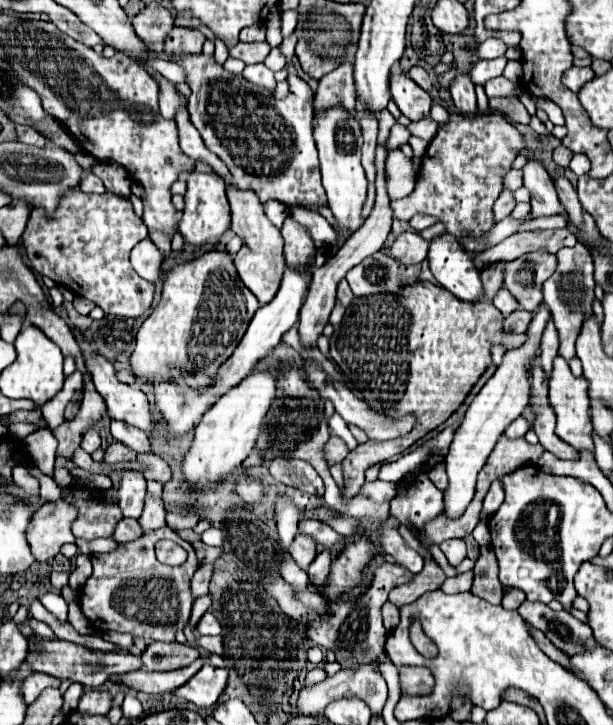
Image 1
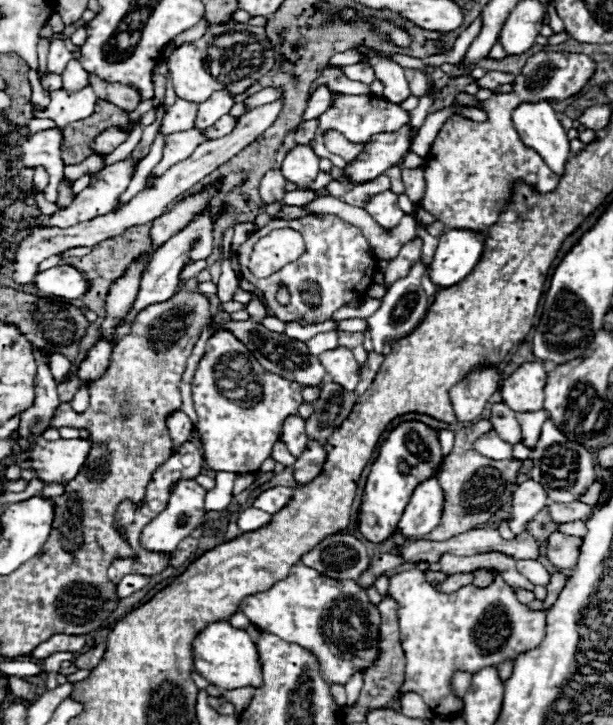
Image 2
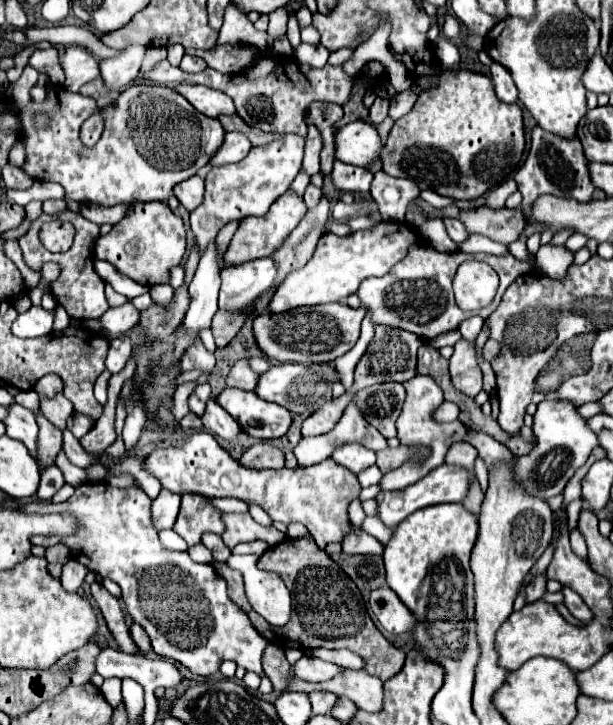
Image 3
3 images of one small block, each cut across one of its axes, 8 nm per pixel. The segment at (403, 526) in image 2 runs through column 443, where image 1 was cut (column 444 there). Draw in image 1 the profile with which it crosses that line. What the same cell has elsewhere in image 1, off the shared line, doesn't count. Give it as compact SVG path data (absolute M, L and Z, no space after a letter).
M542 304L534 312L534 316L528 324L528 330L524 332L526 342L504 354L504 360L496 368L494 376L482 386L482 390L476 394L470 408L466 410L462 424L458 426L454 440L450 444L450 452L446 454L446 474L448 474L448 488L444 490L444 514L446 514L446 518L456 520L466 512L468 504L474 498L476 476L482 470L486 458L490 456L494 444L504 434L504 430L510 426L510 422L514 422L522 414L522 410L526 408L528 398L530 398L528 370L530 370L532 360L538 358L538 354L540 354L540 338L542 338L542 332L550 320L552 320L552 314Z

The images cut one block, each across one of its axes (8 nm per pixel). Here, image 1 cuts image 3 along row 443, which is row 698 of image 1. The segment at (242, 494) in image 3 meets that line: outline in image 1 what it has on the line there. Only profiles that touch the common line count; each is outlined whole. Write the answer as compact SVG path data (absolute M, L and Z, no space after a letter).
M204 664L198 674L194 674L180 690L174 690L176 696L196 704L198 708L210 708L216 704L218 696L224 692L228 672L212 664Z

